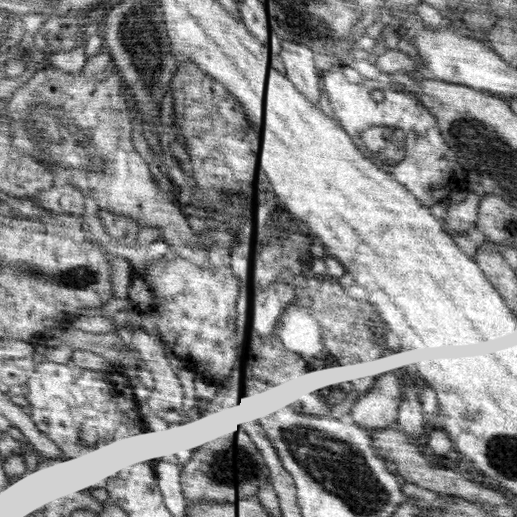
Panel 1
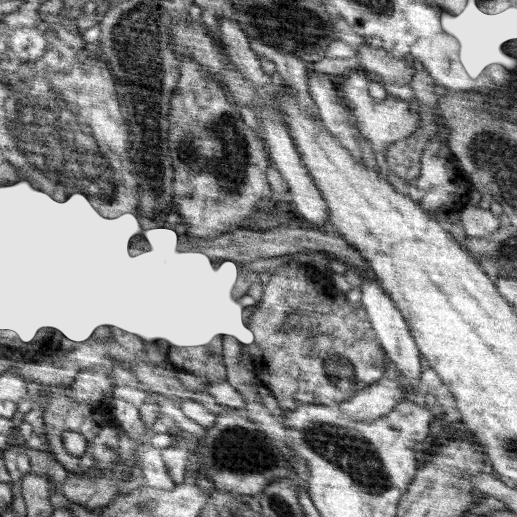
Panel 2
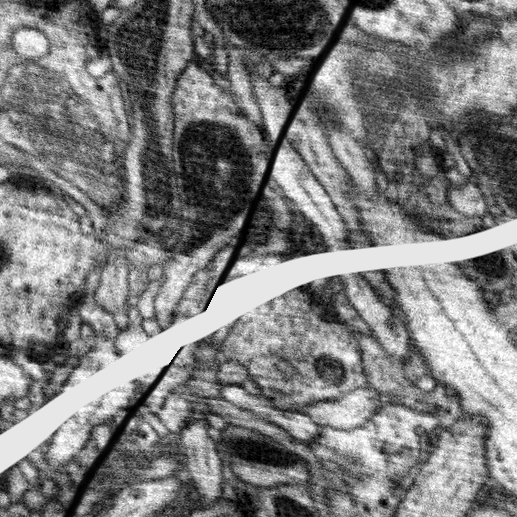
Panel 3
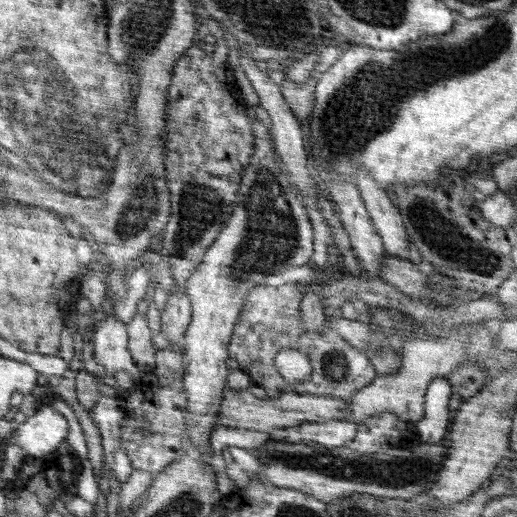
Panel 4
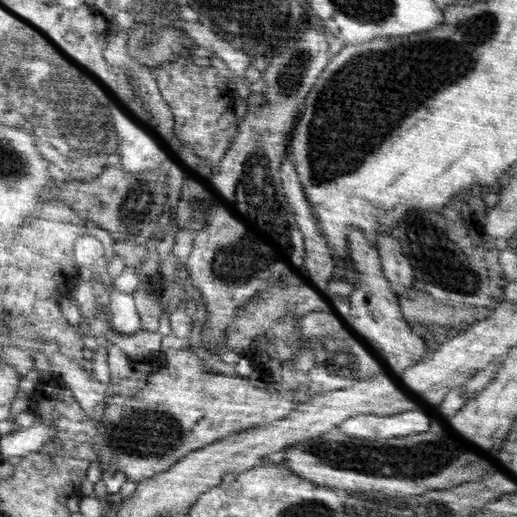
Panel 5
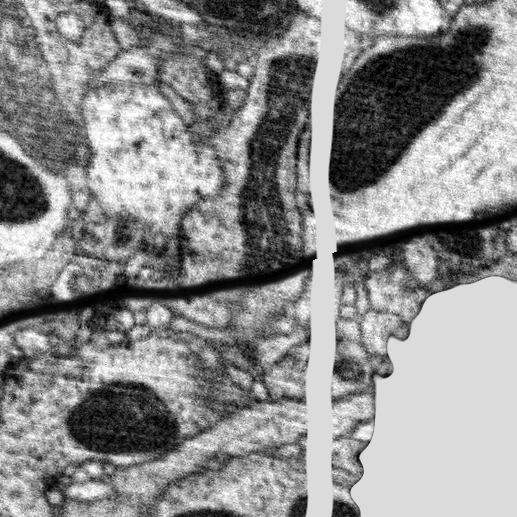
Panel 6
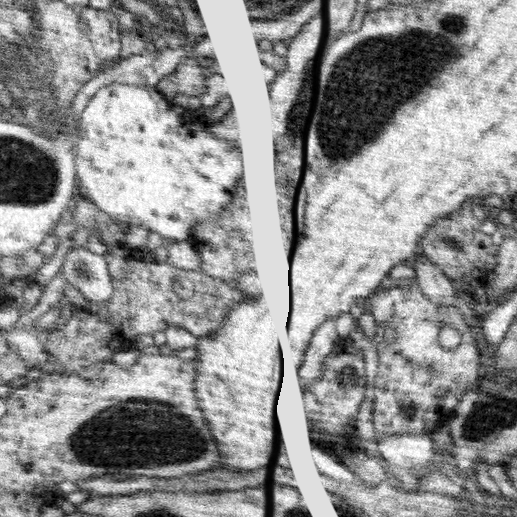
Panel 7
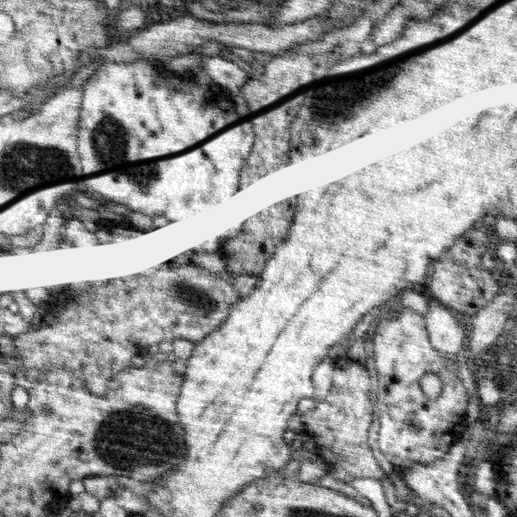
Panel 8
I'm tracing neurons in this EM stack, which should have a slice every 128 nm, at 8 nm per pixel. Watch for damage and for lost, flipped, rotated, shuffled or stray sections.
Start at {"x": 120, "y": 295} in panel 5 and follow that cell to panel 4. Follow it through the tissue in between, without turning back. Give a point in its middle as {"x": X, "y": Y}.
{"x": 111, "y": 348}

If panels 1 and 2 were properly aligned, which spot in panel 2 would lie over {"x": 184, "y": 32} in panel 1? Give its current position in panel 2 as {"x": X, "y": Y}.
{"x": 178, "y": 54}

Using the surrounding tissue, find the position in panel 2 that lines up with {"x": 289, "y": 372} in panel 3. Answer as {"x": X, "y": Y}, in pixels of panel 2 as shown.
{"x": 294, "y": 369}

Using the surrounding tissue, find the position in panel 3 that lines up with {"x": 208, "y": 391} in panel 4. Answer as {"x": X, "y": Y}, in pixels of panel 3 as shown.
{"x": 206, "y": 393}

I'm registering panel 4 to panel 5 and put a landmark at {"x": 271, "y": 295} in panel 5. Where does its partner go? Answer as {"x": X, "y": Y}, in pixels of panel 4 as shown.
{"x": 262, "y": 305}

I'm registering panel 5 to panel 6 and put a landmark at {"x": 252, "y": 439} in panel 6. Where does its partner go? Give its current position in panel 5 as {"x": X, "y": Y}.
{"x": 266, "y": 446}

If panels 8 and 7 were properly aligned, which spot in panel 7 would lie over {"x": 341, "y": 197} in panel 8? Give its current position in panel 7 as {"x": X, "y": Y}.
{"x": 345, "y": 192}

